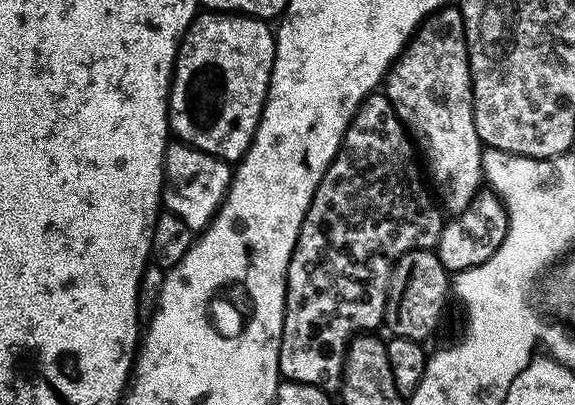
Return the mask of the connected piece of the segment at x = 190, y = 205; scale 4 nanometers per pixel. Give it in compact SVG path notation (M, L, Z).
M180 140L170 141L165 148L165 185L163 187L163 206L166 211L183 220L187 228L200 232L212 222L217 209L229 190L231 177L230 163L211 156Z

